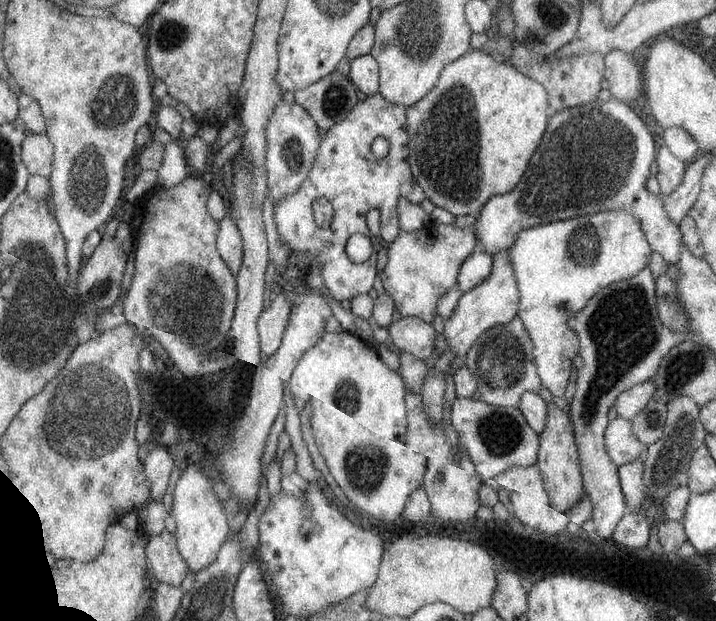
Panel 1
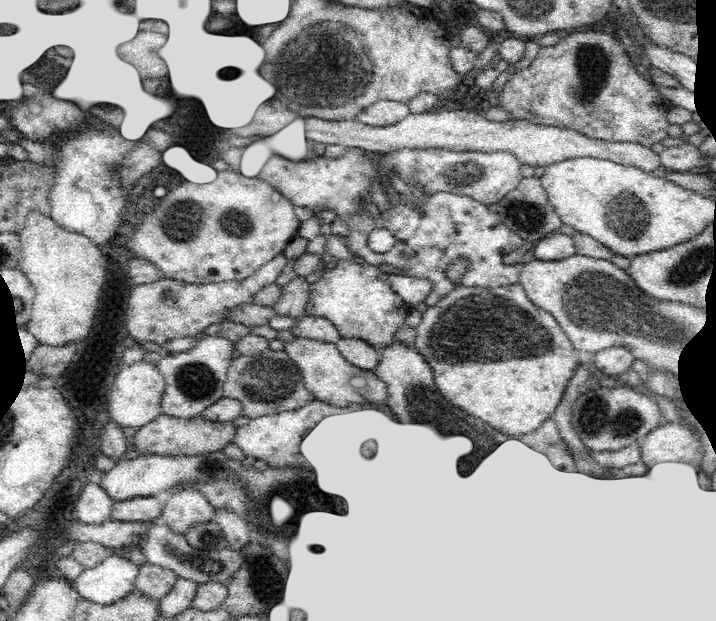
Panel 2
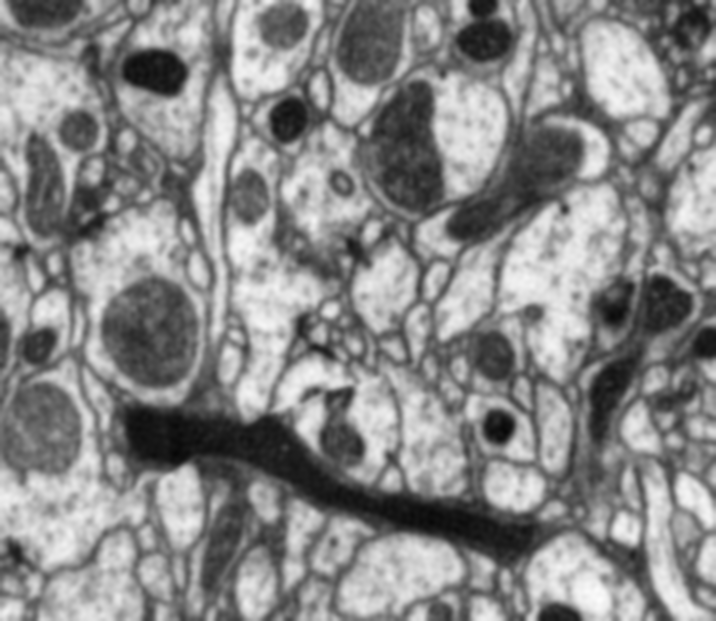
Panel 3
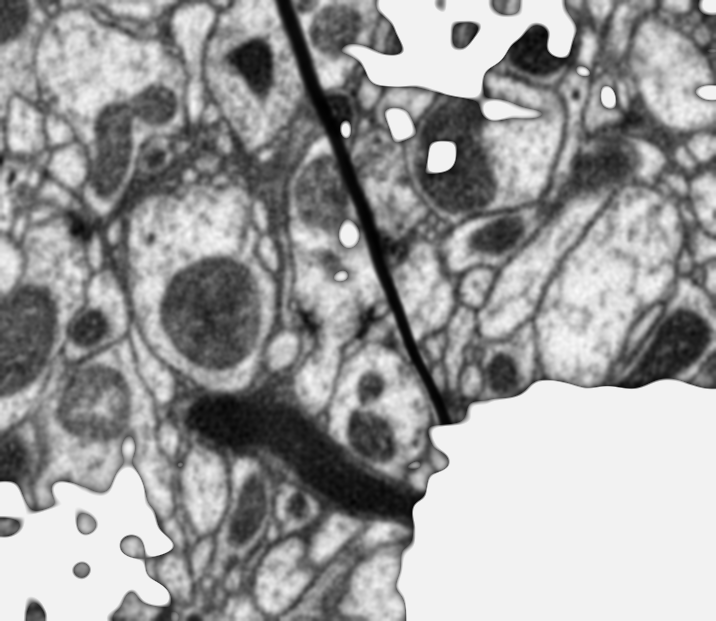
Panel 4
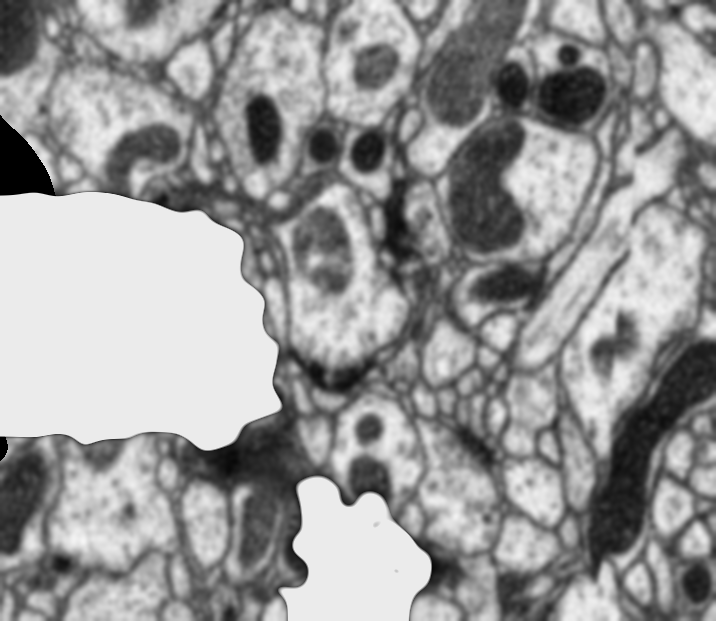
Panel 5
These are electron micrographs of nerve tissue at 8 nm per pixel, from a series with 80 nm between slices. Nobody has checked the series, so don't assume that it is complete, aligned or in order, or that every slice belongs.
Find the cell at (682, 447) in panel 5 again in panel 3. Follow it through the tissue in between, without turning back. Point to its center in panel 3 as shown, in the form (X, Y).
(638, 432)

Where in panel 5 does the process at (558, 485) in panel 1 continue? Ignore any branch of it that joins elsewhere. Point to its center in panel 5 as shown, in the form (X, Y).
(579, 468)

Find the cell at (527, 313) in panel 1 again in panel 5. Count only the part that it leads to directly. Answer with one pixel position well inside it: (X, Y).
(648, 288)

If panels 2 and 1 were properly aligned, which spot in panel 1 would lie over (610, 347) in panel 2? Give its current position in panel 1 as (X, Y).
(465, 18)

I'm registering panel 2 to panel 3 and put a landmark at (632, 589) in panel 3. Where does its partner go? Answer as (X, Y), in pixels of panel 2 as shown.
(27, 502)

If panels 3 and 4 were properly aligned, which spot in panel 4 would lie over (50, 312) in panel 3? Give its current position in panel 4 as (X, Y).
(108, 289)

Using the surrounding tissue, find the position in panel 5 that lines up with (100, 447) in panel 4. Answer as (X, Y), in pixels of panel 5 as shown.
(102, 484)

